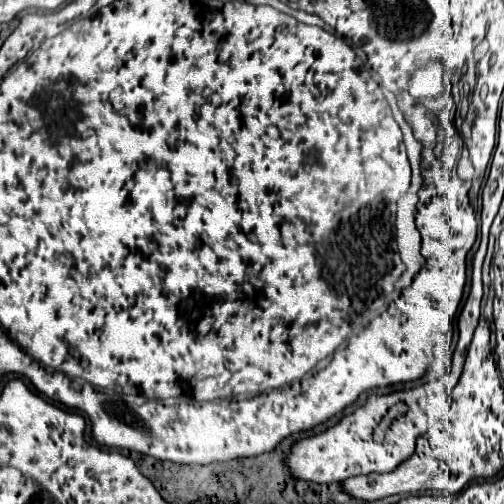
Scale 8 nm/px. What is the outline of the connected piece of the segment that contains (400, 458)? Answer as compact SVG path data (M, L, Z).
M436 383L382 397L370 395L364 407L344 417L338 425L298 441L286 457L292 477L314 483L332 483L356 475L390 473L414 453L414 439L426 431L426 413L420 409L418 399L426 395L428 387L436 387Z

